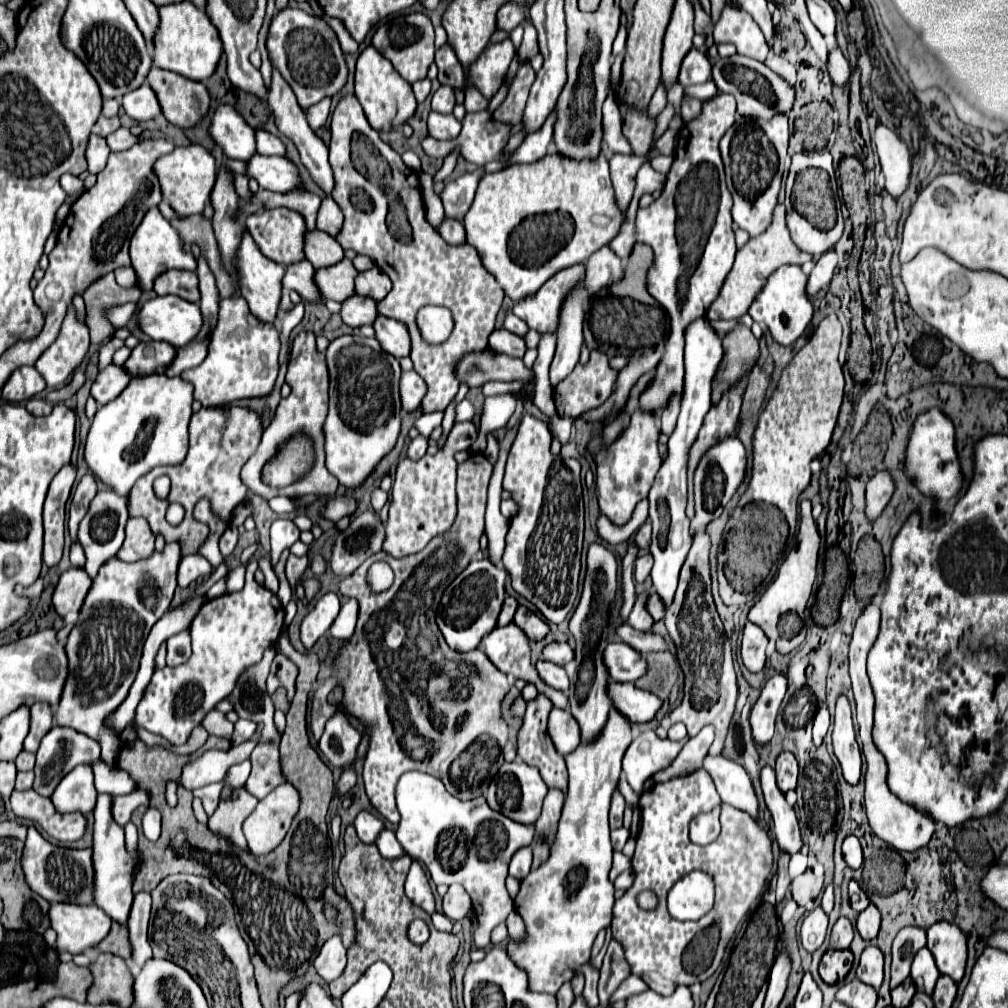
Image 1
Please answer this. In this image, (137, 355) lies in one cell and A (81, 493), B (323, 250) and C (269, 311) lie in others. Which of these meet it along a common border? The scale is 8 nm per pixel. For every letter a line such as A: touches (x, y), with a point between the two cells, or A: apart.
A: apart
B: apart
C: apart

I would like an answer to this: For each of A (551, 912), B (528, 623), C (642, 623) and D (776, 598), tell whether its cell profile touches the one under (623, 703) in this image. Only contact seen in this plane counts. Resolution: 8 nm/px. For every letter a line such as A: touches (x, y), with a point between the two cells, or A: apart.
A: touches (622, 714)
B: apart
C: apart
D: apart

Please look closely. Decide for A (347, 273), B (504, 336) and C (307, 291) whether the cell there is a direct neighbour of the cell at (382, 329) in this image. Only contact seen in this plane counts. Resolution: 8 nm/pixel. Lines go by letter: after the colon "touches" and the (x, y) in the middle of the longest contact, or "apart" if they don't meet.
A: apart
B: apart
C: apart

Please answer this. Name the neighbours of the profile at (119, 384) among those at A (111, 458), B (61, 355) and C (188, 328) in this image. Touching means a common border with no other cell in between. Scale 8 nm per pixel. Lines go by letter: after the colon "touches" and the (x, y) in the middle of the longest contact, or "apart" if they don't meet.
A: touches (117, 396)
B: apart
C: apart

